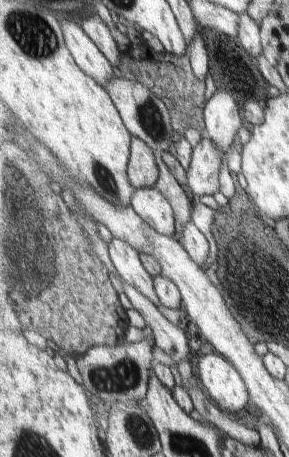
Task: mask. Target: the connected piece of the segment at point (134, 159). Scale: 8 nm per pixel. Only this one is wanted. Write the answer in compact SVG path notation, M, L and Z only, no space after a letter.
M132 137L128 178L138 189L154 187L160 180L160 166L156 160L156 151L142 138Z

